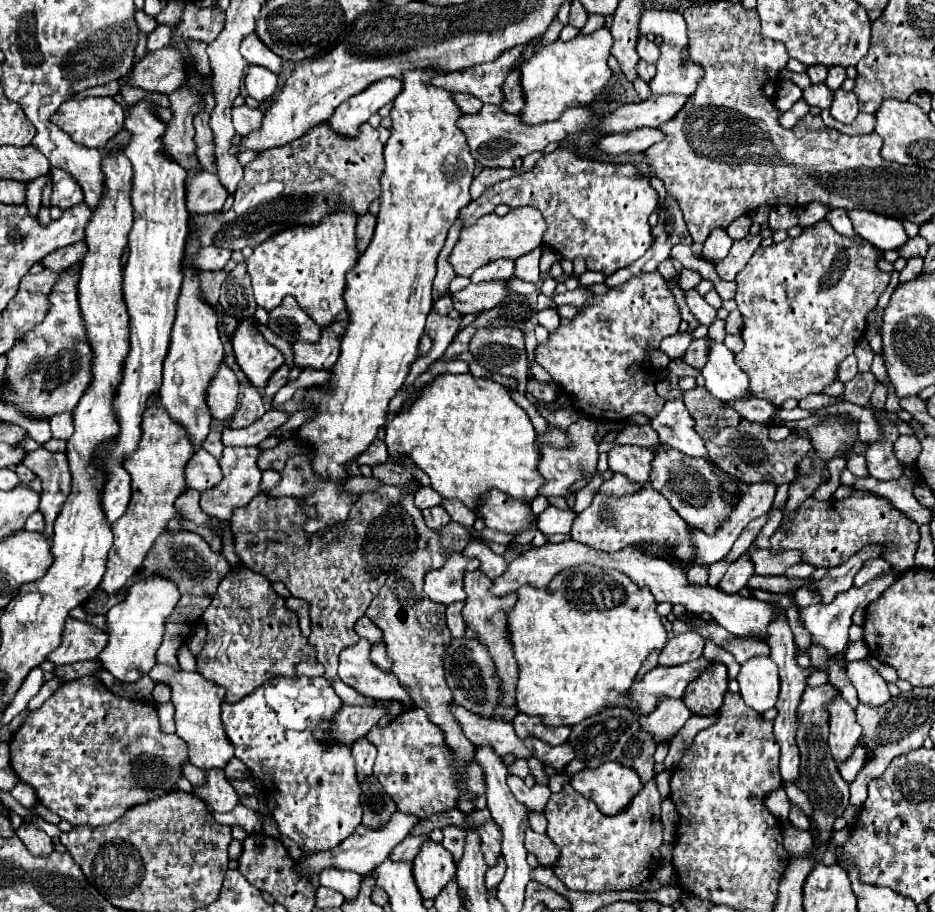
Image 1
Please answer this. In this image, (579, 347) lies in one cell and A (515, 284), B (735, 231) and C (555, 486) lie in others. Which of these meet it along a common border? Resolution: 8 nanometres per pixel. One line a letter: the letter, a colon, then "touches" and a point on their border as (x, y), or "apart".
A: apart
B: apart
C: touches (591, 417)

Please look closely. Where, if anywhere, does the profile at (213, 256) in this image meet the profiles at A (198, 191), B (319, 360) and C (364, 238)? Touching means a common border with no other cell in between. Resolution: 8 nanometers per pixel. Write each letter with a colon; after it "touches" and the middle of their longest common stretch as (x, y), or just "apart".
A: apart
B: apart
C: apart

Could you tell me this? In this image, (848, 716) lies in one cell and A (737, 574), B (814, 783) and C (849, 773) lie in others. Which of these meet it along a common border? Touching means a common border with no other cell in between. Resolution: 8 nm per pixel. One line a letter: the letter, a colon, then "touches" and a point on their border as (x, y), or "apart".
A: apart
B: touches (828, 731)
C: touches (851, 755)

